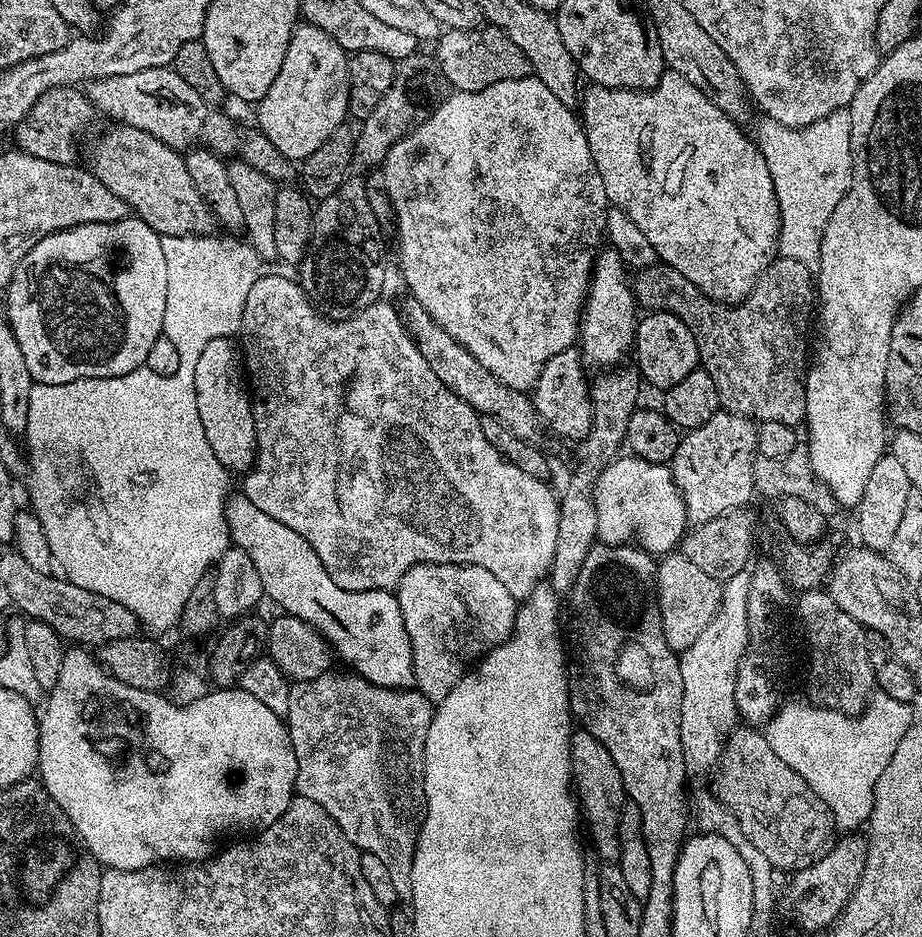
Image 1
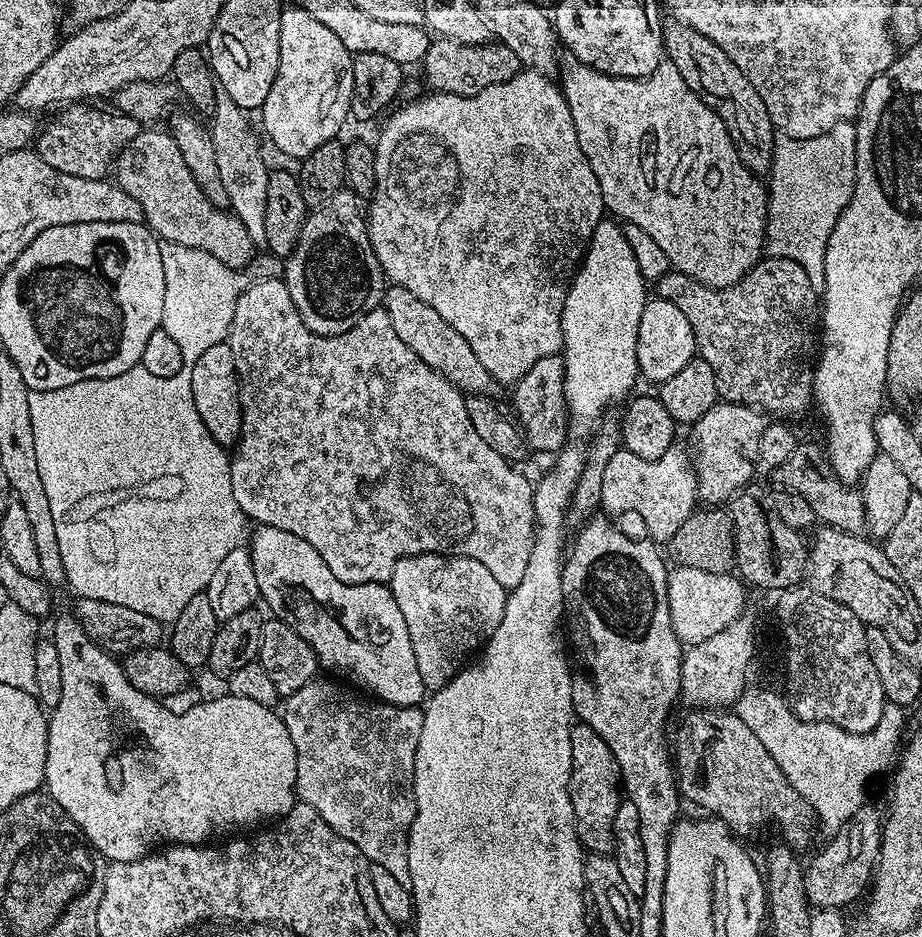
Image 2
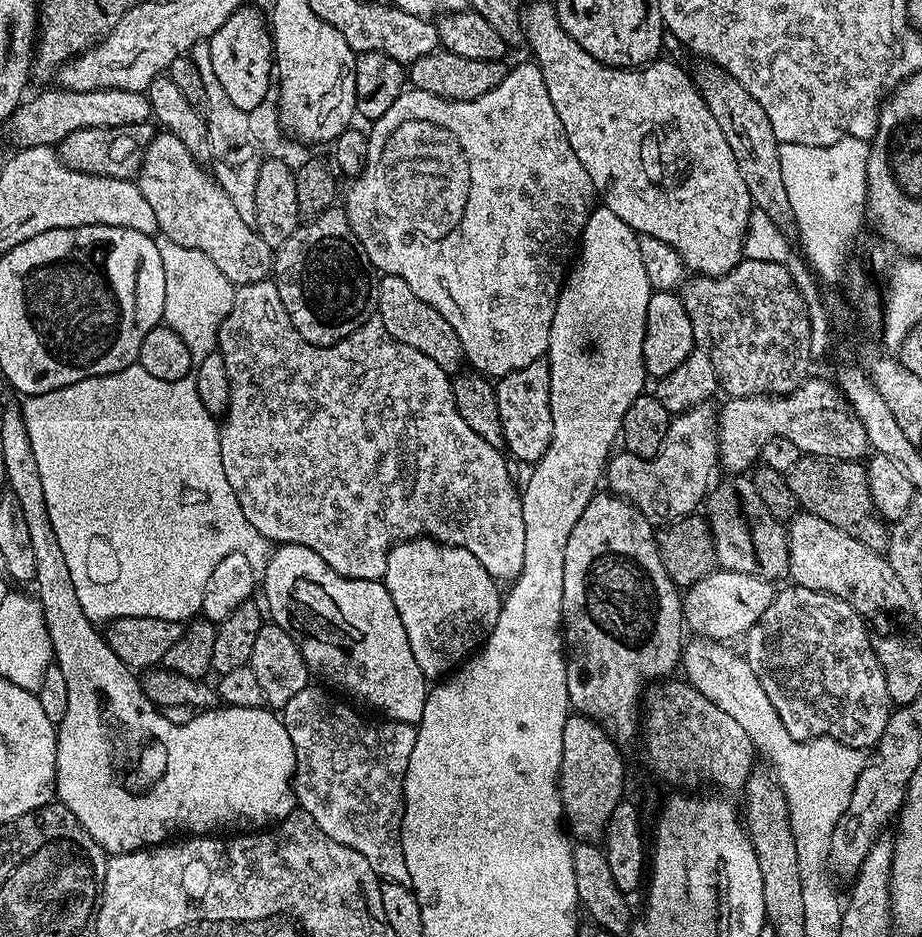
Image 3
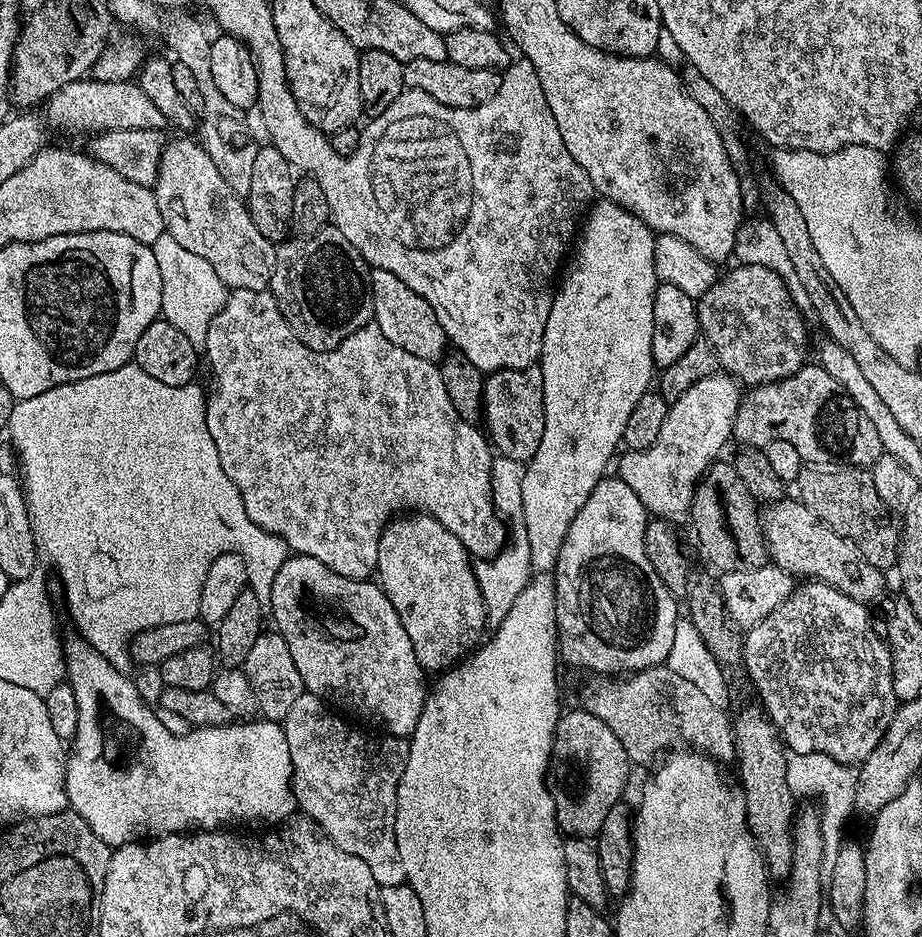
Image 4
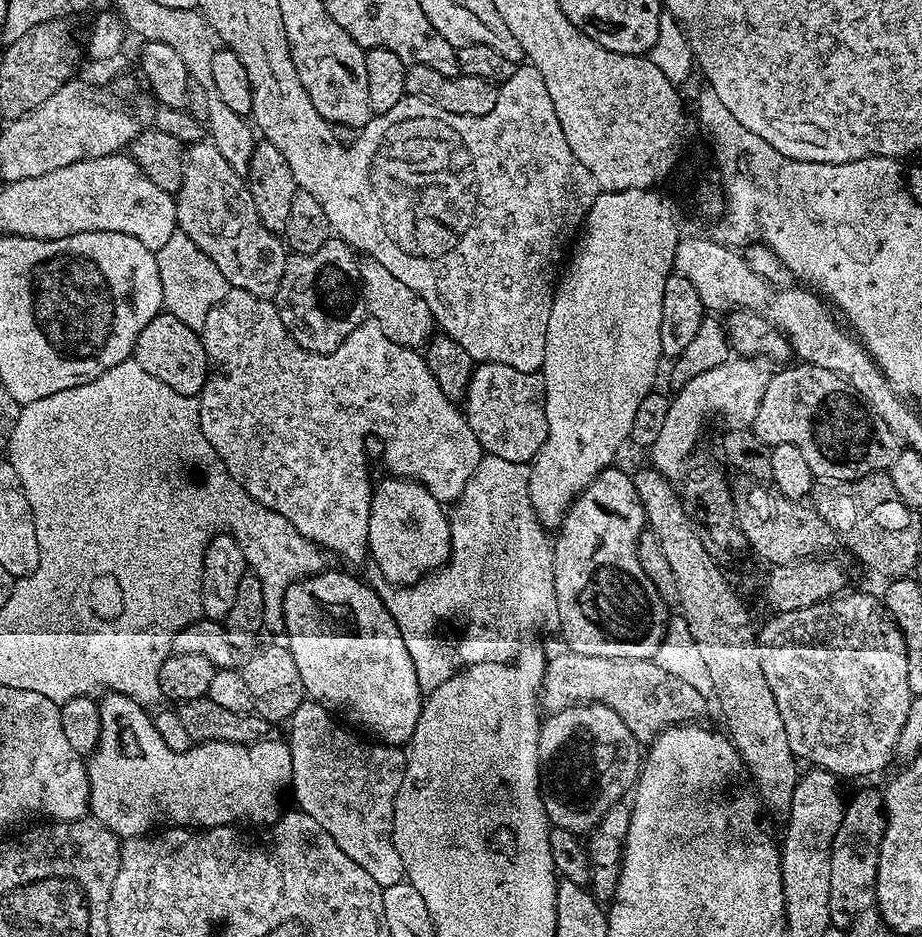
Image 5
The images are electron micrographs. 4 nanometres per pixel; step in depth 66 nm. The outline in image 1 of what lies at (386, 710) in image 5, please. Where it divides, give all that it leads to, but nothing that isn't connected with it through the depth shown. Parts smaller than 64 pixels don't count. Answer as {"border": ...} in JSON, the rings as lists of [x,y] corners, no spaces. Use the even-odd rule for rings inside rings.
{"border":[[[242,494],[229,495],[225,506],[226,532],[235,547],[246,550],[250,554],[250,562],[254,562],[254,570],[258,570],[258,578],[262,578],[264,595],[280,607],[281,613],[300,618],[314,631],[324,637],[328,647],[337,657],[340,656],[349,664],[353,673],[366,678],[374,686],[383,688],[411,689],[416,683],[414,666],[412,665],[412,647],[410,634],[406,634],[406,622],[402,618],[402,606],[398,598],[388,590],[342,590],[330,574],[326,574],[326,566],[322,566],[322,558],[314,554],[314,546],[302,538],[295,530],[290,530],[278,518],[270,518],[270,514],[258,510],[250,498]]]}

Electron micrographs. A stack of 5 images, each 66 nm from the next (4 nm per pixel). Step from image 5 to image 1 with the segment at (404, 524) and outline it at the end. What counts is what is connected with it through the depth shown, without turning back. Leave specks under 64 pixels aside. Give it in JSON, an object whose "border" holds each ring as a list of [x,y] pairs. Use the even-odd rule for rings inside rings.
{"border":[[[415,564],[410,570],[406,570],[402,574],[399,584],[394,589],[394,594],[402,606],[402,618],[406,622],[406,634],[410,634],[412,665],[416,679],[415,691],[420,692],[426,699],[433,702],[439,702],[442,698],[446,698],[446,694],[450,694],[450,690],[454,690],[456,683],[464,677],[466,669],[475,665],[485,652],[489,652],[491,648],[497,648],[503,640],[507,640],[512,635],[516,625],[516,609],[518,607],[516,597],[510,594],[510,590],[506,590],[506,586],[502,586],[502,582],[498,582],[498,578],[494,578],[494,574],[490,574],[490,570],[482,570],[482,566],[477,564]]]}

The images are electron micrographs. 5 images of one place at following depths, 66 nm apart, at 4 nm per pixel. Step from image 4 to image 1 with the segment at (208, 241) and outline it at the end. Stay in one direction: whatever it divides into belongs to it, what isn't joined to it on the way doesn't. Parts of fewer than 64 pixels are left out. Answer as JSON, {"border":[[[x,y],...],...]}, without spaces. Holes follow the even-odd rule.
{"border":[[[113,123],[112,128],[105,130],[101,136],[92,140],[88,148],[87,171],[97,176],[106,186],[106,190],[118,194],[122,202],[141,220],[146,222],[159,236],[202,236],[211,233],[214,228],[214,217],[204,196],[194,190],[194,182],[190,182],[190,173],[186,170],[183,155],[177,149],[163,144],[154,134],[146,134],[146,130],[138,130],[129,124]]]}

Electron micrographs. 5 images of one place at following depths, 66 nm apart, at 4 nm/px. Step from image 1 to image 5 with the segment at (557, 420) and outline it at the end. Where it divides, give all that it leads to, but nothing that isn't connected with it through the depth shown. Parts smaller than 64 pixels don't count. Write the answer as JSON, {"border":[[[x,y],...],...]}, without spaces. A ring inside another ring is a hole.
{"border":[[[477,363],[472,370],[470,378],[470,386],[468,392],[462,401],[462,411],[468,417],[468,425],[470,430],[474,430],[474,438],[479,442],[481,449],[489,456],[497,456],[498,458],[506,458],[506,462],[514,462],[515,464],[527,465],[535,460],[537,454],[542,450],[542,446],[546,442],[546,402],[544,401],[544,377],[540,372],[523,372],[522,370],[514,370],[514,366],[502,366],[501,364]]]}

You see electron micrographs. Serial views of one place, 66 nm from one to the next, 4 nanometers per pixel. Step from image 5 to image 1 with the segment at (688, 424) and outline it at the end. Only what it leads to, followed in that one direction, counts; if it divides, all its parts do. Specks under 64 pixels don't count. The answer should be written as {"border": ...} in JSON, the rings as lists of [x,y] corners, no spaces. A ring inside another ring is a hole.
{"border":[[[631,454],[621,455],[607,465],[596,480],[593,502],[598,518],[596,535],[603,543],[627,544],[637,536],[639,547],[656,558],[671,553],[690,528],[671,467],[638,460]]]}

